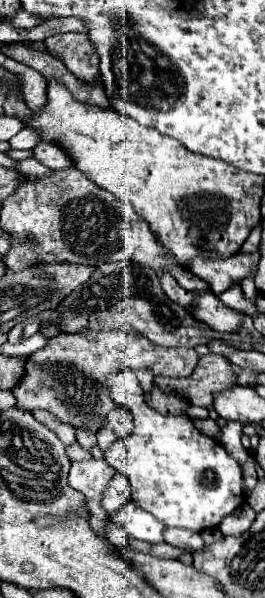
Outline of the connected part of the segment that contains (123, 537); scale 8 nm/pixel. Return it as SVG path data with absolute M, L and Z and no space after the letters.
M109 519L106 522L106 529L107 539L109 542L111 542L111 544L118 547L126 545L128 541L128 536L122 528L116 526Z

